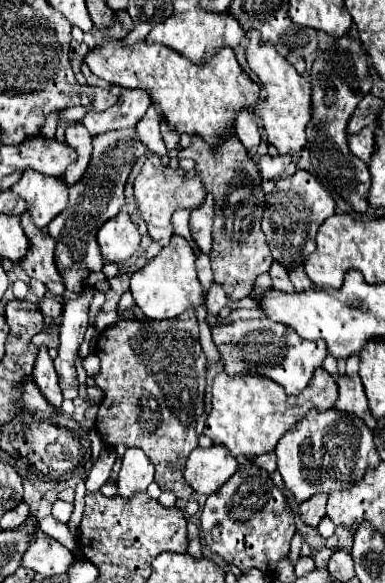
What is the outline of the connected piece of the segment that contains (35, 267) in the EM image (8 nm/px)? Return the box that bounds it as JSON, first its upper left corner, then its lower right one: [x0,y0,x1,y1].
[18,211,64,295]

